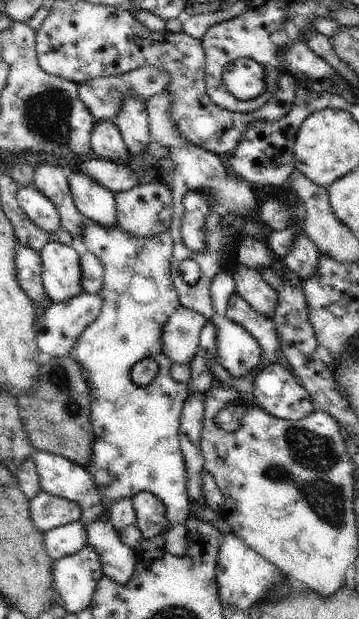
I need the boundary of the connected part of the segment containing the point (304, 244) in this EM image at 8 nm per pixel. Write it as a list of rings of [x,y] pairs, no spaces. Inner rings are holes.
[[[303,231],[296,234],[290,252],[284,256],[284,263],[287,270],[298,274],[298,278],[302,281],[308,280],[316,274],[318,258],[320,258],[319,251],[314,242]]]

